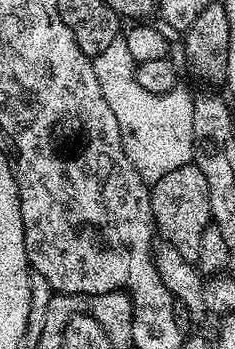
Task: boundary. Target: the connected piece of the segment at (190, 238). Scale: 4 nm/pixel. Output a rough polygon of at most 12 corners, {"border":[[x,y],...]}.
{"border":[[195,163],[150,185],[158,235],[195,262],[212,223]]}

